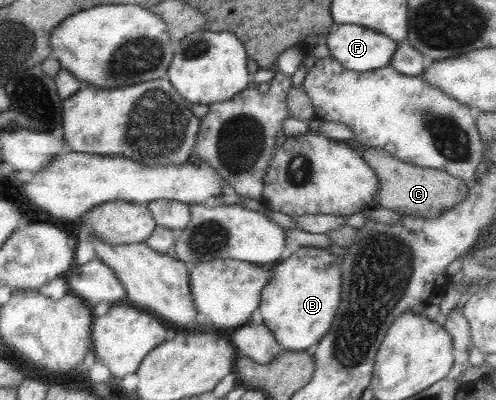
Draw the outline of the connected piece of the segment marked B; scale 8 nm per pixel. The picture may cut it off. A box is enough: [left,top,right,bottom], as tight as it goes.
[260,246,342,351]

